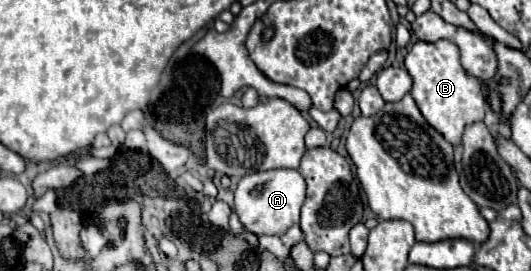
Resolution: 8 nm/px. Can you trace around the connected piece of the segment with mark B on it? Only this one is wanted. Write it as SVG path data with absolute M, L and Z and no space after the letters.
M449 40L437 42L415 42L411 52L405 56L405 68L413 78L411 96L415 98L425 120L439 130L451 144L459 144L463 130L467 124L483 120L487 102L481 92L479 80L475 76L467 76L459 62L459 48Z

